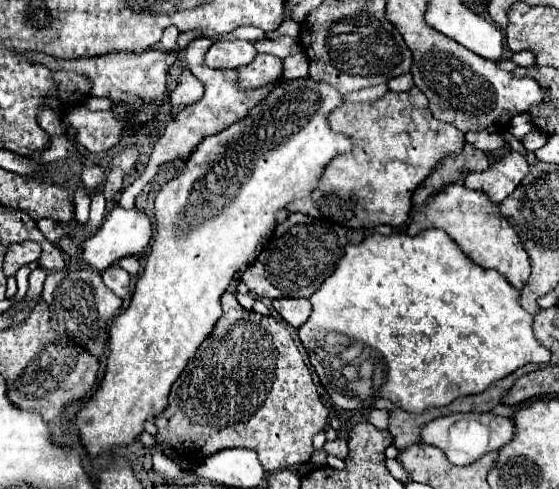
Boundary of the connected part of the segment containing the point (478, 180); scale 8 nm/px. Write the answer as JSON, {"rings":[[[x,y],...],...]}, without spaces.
{"rings":[[[506,152],[506,156],[492,164],[490,170],[468,174],[464,186],[470,190],[482,190],[494,204],[500,204],[528,176],[528,168],[524,156],[518,152]]]}

